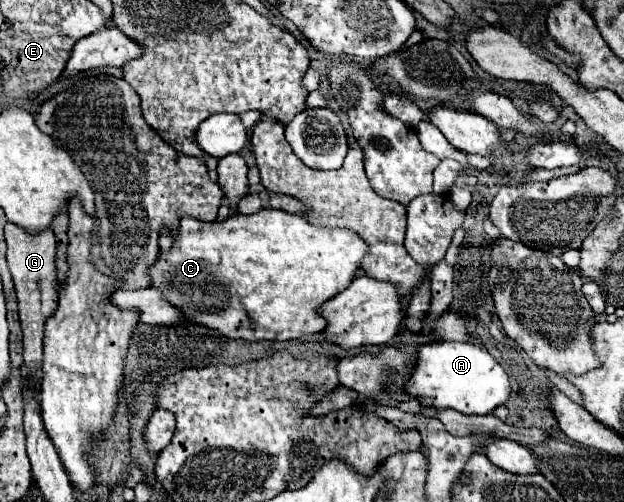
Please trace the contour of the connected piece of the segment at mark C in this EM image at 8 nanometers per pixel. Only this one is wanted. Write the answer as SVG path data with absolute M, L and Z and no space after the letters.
M261 210L251 216L233 214L223 222L211 224L183 216L173 234L173 246L169 252L159 252L159 260L149 268L149 278L151 288L161 288L165 300L177 306L187 322L213 328L233 340L285 342L325 330L325 320L317 308L337 292L343 292L361 274L359 260L367 250L367 244L355 232L313 226L303 214Z

